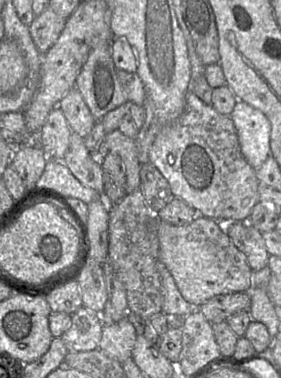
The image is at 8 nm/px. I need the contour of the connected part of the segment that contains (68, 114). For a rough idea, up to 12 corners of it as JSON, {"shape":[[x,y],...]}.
{"shape":[[74,87],[58,103],[72,132],[85,137],[96,120]]}

